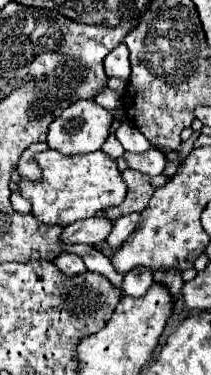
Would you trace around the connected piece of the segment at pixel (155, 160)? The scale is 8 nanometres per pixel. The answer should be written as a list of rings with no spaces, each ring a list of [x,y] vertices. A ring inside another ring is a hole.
[[[148,150],[144,154],[124,152],[124,158],[128,160],[130,168],[136,168],[144,174],[160,174],[164,170],[164,156],[158,150]]]

